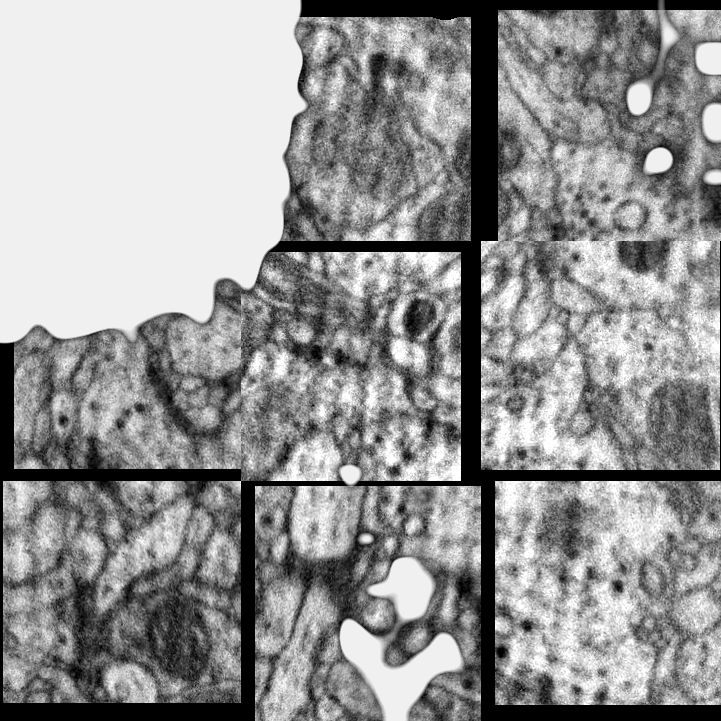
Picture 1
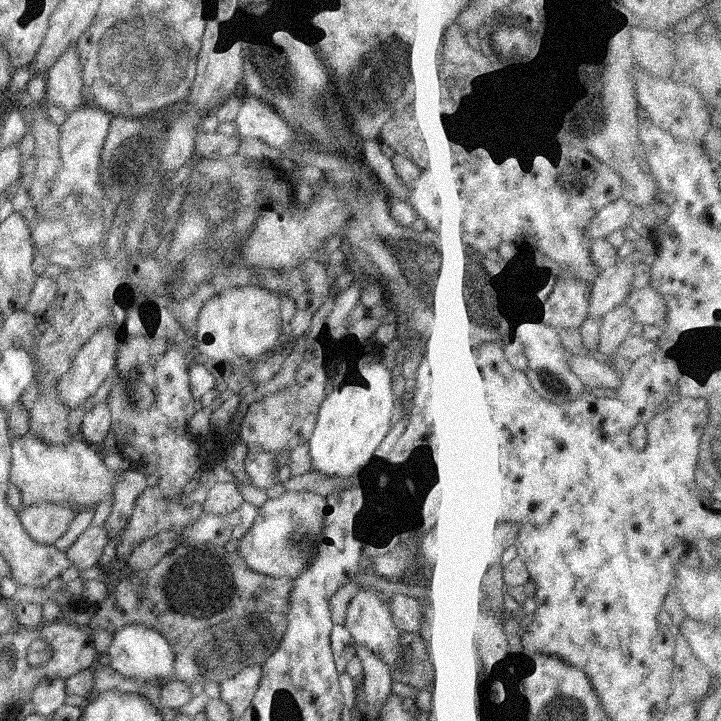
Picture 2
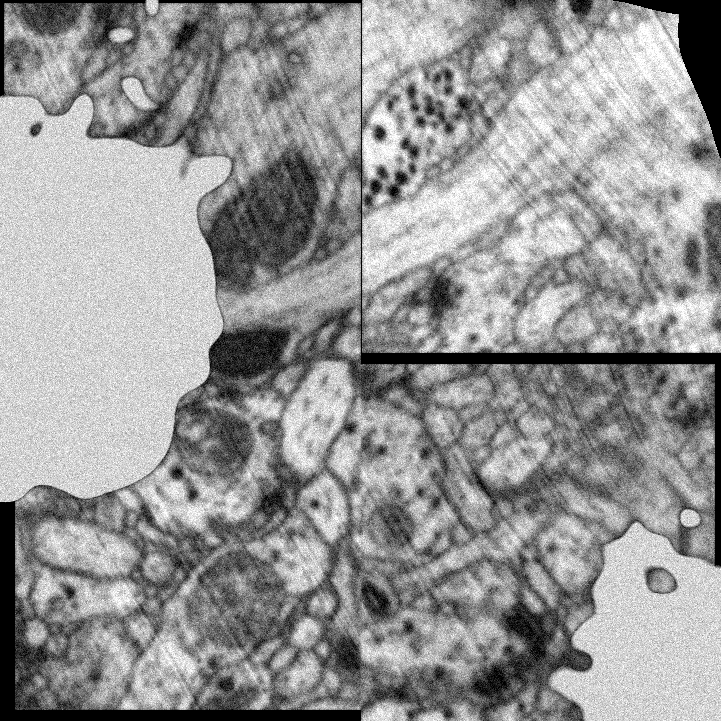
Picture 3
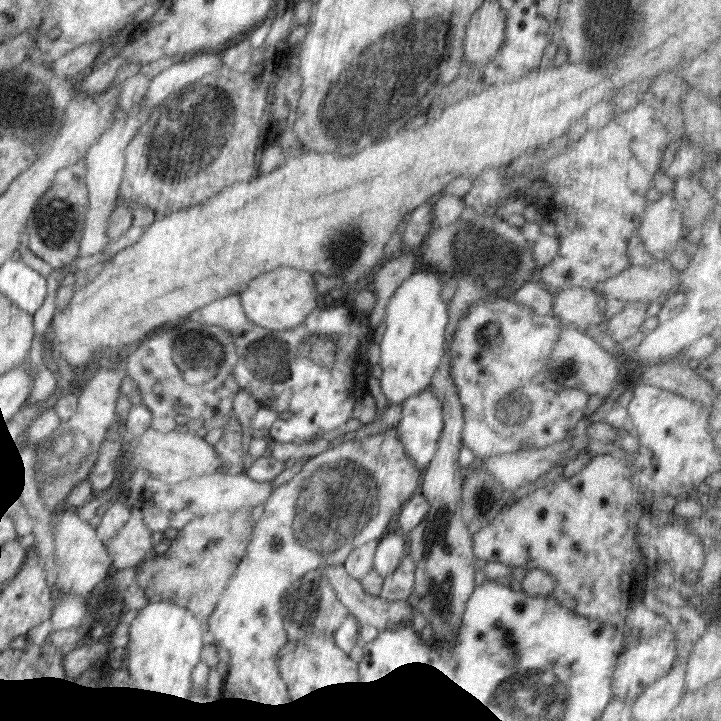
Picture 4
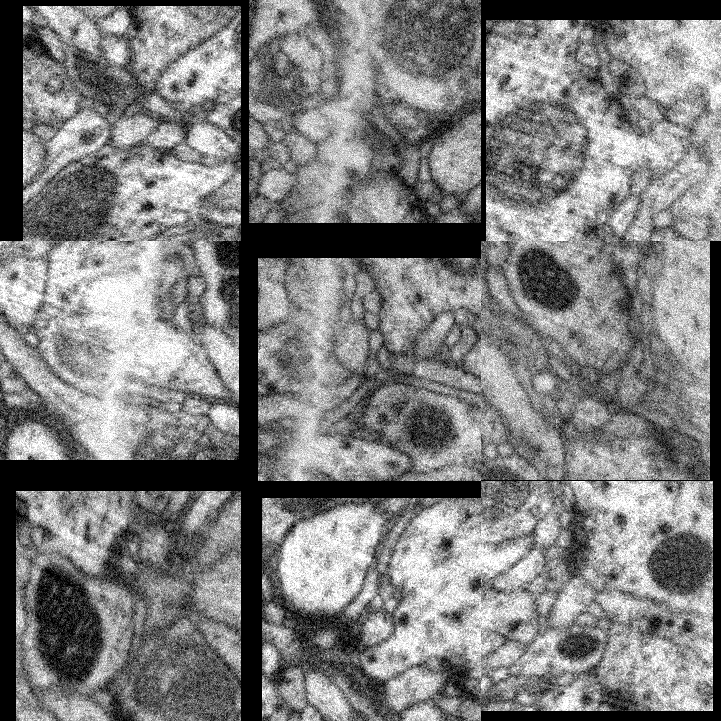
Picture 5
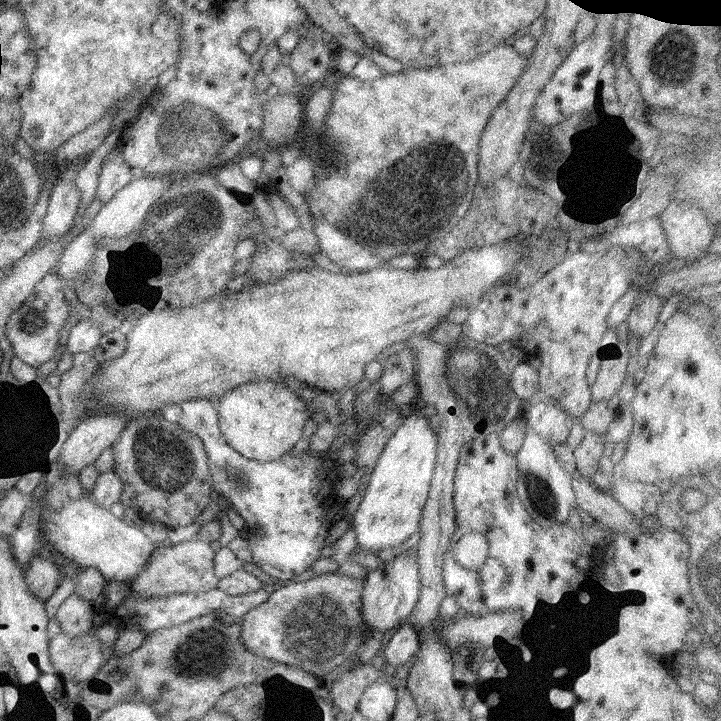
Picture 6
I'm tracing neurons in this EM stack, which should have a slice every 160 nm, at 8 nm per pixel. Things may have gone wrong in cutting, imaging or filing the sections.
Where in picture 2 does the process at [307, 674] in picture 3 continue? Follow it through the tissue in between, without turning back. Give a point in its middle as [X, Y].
[407, 615]

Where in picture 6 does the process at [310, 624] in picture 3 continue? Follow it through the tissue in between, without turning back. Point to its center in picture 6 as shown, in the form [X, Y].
[377, 704]

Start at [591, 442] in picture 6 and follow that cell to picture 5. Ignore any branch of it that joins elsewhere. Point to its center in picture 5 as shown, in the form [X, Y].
[577, 595]

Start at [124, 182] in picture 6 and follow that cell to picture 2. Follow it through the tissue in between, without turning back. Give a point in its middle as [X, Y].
[64, 88]

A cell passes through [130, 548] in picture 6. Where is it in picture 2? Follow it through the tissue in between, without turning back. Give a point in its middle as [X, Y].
[77, 476]

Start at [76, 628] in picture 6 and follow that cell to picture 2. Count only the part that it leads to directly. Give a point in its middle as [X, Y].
[85, 554]

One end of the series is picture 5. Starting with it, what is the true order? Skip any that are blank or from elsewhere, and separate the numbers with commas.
5, 1, 2, 6, 4, 3

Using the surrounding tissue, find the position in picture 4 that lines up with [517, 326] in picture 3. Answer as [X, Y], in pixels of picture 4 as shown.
[649, 224]

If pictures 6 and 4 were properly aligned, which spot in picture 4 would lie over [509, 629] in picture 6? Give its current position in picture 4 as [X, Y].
[514, 480]

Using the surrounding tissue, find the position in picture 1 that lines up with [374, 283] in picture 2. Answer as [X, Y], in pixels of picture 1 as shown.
[292, 325]

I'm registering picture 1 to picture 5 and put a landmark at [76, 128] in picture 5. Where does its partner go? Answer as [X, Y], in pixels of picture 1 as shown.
[254, 318]

